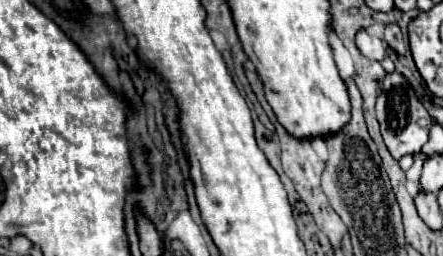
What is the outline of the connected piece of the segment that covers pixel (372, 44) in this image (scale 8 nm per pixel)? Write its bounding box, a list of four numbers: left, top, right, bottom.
[357,31,385,61]

